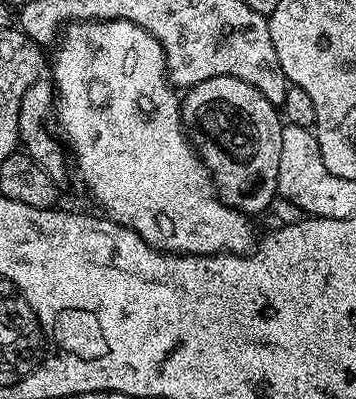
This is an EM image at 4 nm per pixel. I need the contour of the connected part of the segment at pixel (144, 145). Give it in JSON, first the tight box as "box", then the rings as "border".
{"box":[52,20,256,254],"border":[[[112,20],[72,22],[65,27],[57,46],[52,73],[56,122],[62,125],[61,133],[64,138],[66,133],[68,146],[70,141],[73,161],[78,161],[78,174],[98,201],[102,209],[99,211],[167,254],[246,254],[256,242],[251,219],[221,202],[215,194],[208,168],[182,129],[180,98],[174,95],[176,90],[166,72],[161,44],[128,20]]]}

